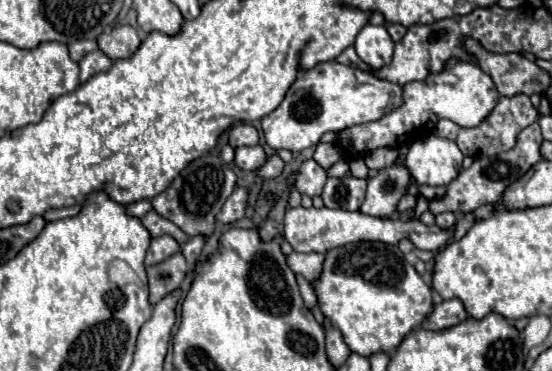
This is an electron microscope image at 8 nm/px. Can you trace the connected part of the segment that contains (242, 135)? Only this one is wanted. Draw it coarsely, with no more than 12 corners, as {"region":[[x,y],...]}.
{"region":[[250,123],[234,125],[228,145],[258,145],[258,131]]}

